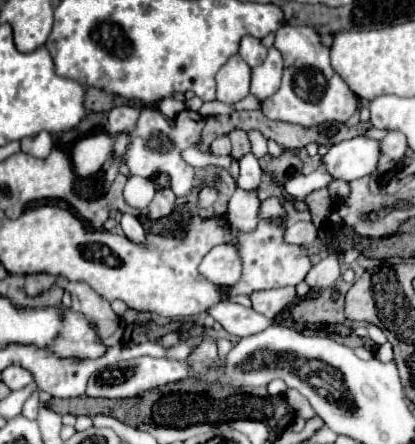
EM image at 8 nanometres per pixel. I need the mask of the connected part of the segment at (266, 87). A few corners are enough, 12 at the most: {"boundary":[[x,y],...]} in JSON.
{"boundary":[[276,48],[252,68],[250,92],[262,102],[280,88],[282,56]]}

